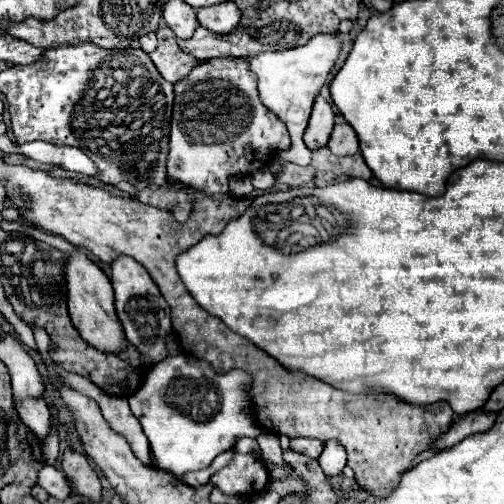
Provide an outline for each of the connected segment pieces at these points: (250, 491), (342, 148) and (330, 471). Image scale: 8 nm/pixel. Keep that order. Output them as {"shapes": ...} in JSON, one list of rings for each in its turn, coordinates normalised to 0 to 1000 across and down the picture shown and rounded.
{"shapes":[[[[464,893],[456,921],[425,937],[417,956],[452,984],[500,988],[528,968],[532,956],[528,925],[500,901],[476,901]]],[[[667,242],[663,258],[659,258],[659,270],[655,270],[655,282],[651,282],[651,294],[667,310],[706,306],[714,294],[710,294],[706,262],[698,258],[698,250],[687,246],[687,242]]],[[[655,873],[643,881],[643,897],[635,901],[631,921],[639,925],[647,944],[671,944],[687,925],[687,893],[679,889],[675,877]]]]}

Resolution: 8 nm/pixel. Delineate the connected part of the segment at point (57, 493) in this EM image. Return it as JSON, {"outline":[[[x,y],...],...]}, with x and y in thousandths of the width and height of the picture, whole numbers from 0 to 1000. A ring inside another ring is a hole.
{"outline":[[[95,921],[79,933],[75,964],[95,972],[95,980],[115,988],[115,992],[131,992],[131,988],[143,984],[143,964],[139,964],[135,948],[127,944],[127,937],[119,937],[119,933],[111,933],[107,925],[95,925]]]}

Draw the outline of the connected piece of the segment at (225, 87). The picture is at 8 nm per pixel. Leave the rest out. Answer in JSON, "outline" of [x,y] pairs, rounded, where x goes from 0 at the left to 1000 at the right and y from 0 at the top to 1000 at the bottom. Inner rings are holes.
{"outline":[[[417,115],[377,139],[365,159],[345,167],[345,218],[337,254],[337,306],[333,306],[333,345],[369,369],[401,377],[409,389],[452,381],[452,357],[460,349],[496,349],[520,337],[536,310],[552,298],[575,294],[575,266],[567,246],[536,222],[508,175],[508,151],[496,139],[492,115]]]}

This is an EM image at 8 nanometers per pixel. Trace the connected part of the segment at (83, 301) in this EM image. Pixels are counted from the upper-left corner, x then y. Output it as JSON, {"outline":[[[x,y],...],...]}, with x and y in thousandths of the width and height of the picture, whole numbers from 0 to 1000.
{"outline":[[[163,500],[135,508],[131,524],[131,556],[135,556],[135,615],[147,651],[159,667],[190,694],[214,702],[238,702],[250,694],[254,675],[246,667],[246,651],[230,627],[226,611],[226,575],[214,548]]]}

